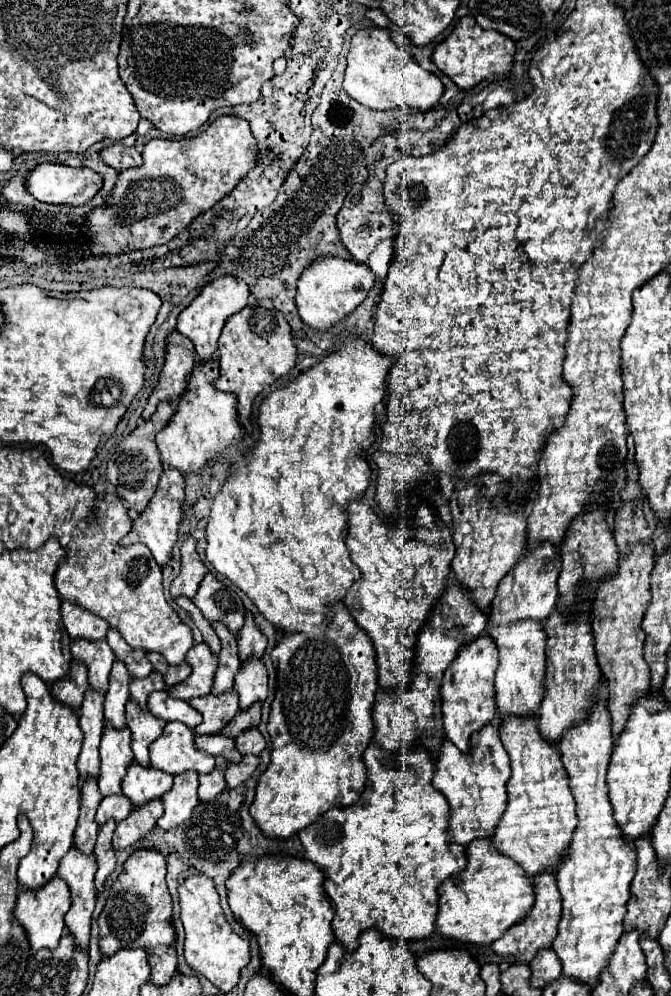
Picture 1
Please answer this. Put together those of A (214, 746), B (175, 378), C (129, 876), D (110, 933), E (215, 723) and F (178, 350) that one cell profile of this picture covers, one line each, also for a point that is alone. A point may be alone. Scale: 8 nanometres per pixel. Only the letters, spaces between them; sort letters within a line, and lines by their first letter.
A
B F
C D
E

